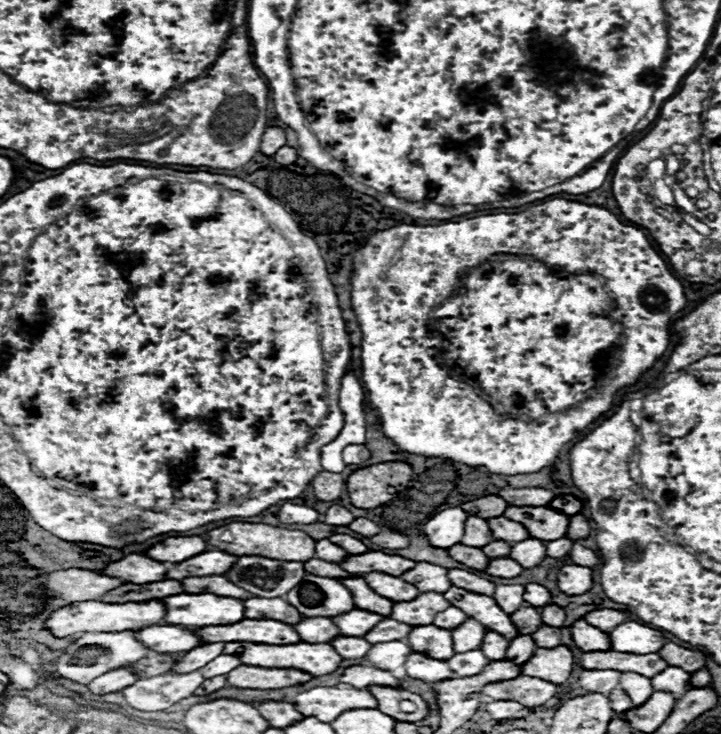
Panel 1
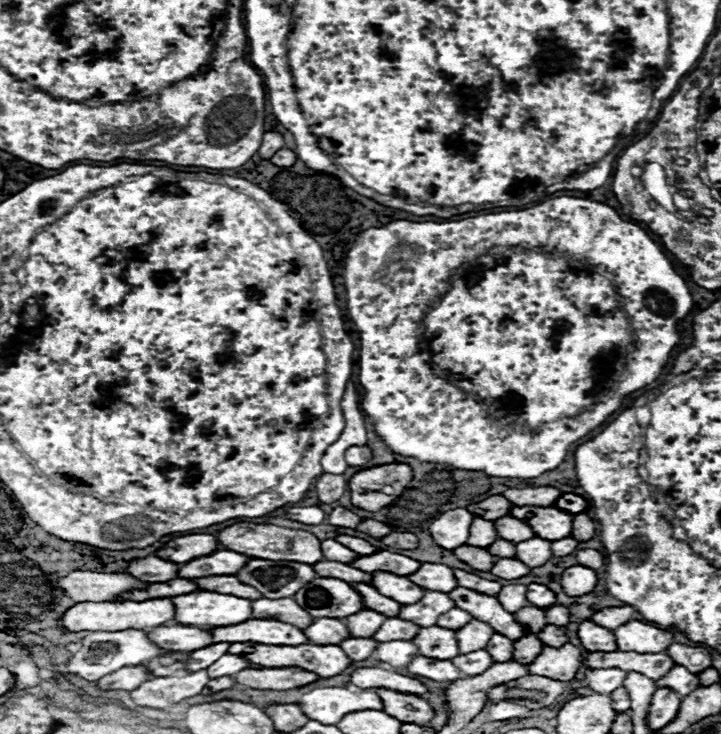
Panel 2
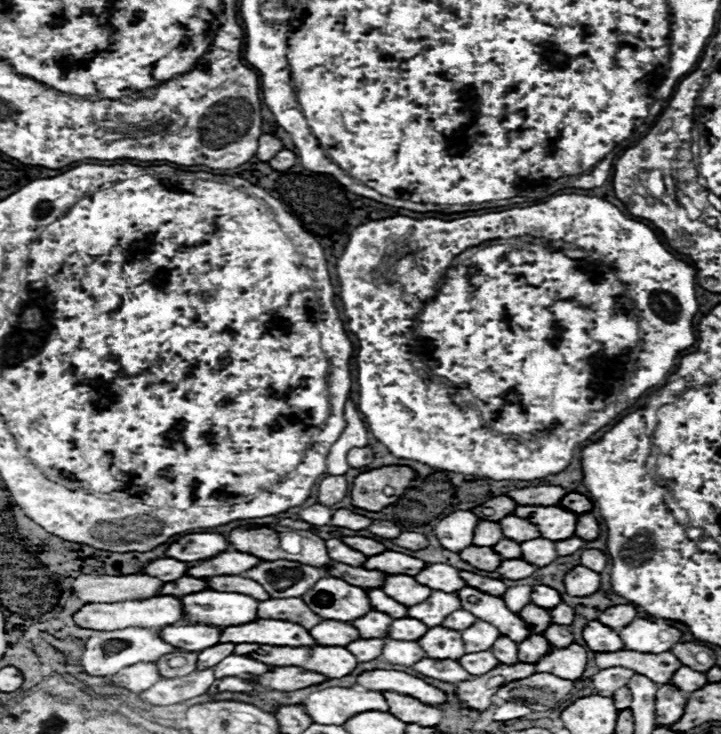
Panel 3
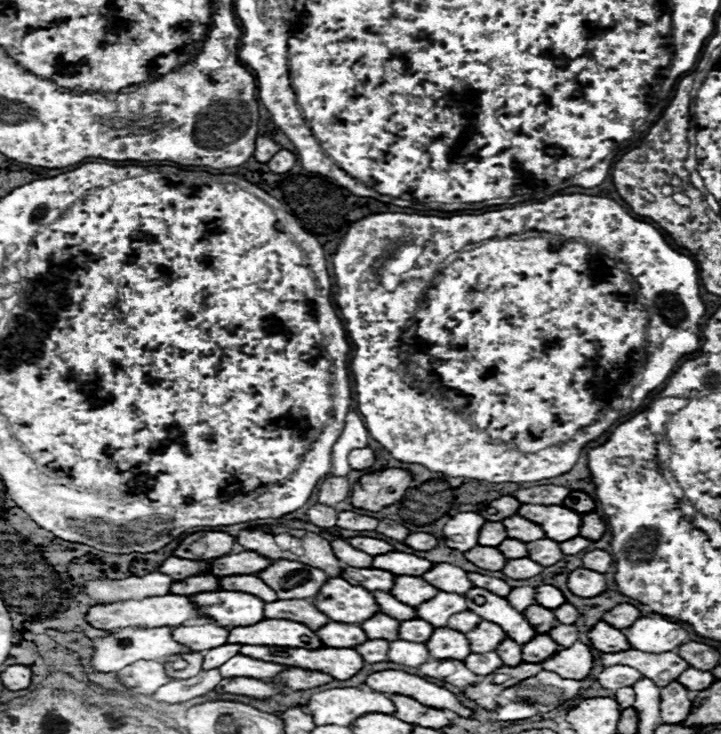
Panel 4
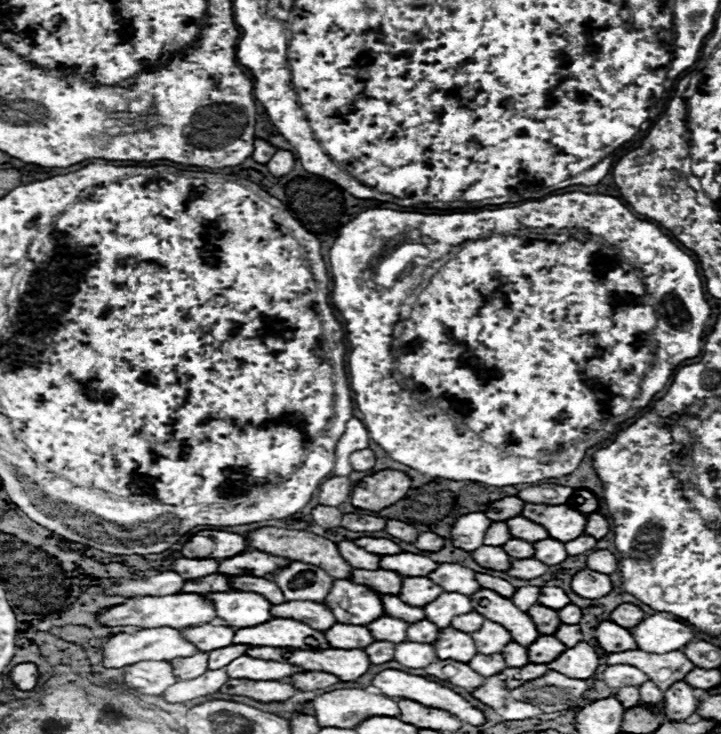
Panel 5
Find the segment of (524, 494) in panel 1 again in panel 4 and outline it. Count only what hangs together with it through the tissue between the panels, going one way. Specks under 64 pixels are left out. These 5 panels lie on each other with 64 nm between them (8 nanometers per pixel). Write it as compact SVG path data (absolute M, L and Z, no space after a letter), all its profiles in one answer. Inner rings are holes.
M544 484L516 490L512 496L518 502L522 502L522 504L544 504L544 506L552 506L552 504L562 504L570 492L572 490L567 487Z

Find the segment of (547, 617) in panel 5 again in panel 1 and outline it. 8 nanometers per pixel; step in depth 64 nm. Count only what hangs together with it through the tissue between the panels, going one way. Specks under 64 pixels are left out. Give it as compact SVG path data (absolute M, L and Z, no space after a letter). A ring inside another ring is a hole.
M526 606L526 608L520 608L516 612L510 614L512 620L516 620L516 628L520 628L520 634L528 632L536 632L540 626L544 626L542 618L540 618L540 608L532 608L532 606Z

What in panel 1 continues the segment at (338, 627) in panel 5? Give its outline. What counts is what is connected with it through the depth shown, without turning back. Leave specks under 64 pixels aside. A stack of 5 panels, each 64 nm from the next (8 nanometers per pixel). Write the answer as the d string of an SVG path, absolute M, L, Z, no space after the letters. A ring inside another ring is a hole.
M302 618L298 626L294 626L296 632L300 632L302 640L316 640L316 644L324 644L334 640L340 634L340 628L332 622L332 618Z

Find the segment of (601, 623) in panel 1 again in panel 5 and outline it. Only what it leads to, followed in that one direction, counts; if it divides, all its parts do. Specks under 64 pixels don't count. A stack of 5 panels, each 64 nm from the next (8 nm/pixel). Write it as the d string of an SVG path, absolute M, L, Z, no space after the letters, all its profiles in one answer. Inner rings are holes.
M620 604L620 608L616 608L612 614L610 614L610 620L624 626L624 628L632 628L636 626L638 622L642 622L646 616L644 612L634 606L634 604Z

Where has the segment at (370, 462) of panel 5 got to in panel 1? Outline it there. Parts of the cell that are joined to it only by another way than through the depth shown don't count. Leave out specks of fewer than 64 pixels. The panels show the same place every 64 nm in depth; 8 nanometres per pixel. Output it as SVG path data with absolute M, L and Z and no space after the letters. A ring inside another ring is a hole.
M350 444L348 448L344 448L342 456L344 456L346 464L362 464L362 462L366 462L370 458L370 450L366 446Z

